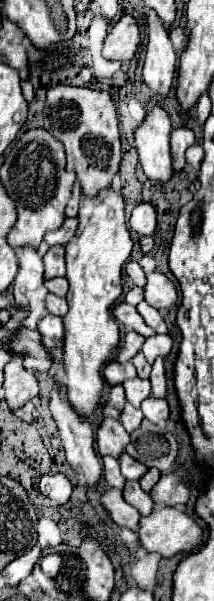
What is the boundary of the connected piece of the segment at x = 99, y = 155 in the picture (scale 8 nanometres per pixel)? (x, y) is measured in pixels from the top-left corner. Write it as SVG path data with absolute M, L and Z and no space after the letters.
M53 86L47 92L45 104L45 130L63 142L67 152L67 170L77 174L77 180L85 196L97 196L103 188L109 188L121 166L121 134L115 104L109 92L77 88L77 86Z

